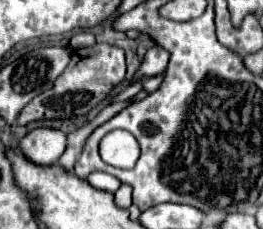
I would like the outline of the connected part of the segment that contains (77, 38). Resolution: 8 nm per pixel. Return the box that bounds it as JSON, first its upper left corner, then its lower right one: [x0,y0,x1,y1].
[70,32,96,48]

